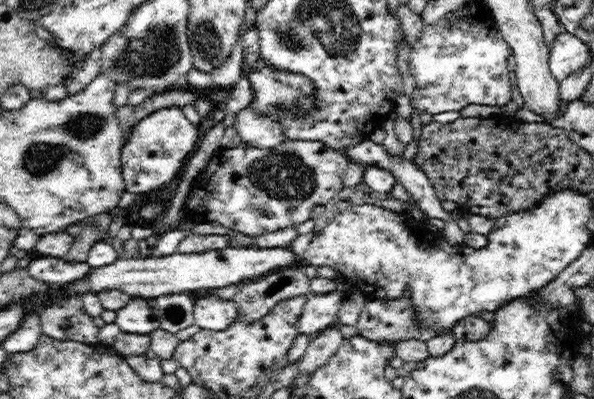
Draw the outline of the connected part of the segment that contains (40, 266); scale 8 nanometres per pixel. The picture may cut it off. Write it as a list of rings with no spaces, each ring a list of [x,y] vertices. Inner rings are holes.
[[[48,256],[34,257],[30,261],[28,272],[34,280],[42,281],[46,285],[59,285],[83,279],[88,275],[88,262],[70,263],[63,258]]]

